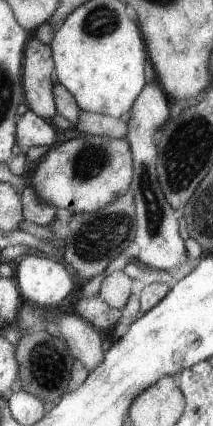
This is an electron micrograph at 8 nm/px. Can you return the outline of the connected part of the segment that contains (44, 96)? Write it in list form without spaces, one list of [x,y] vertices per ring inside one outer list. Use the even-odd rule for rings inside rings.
[[[37,38],[28,39],[28,49],[24,51],[25,97],[29,108],[43,119],[55,117],[53,101],[53,57],[51,49]]]

